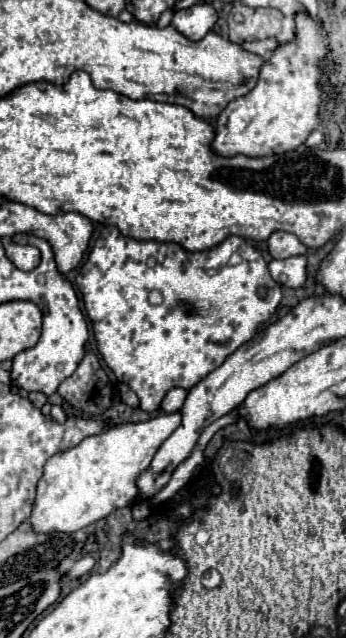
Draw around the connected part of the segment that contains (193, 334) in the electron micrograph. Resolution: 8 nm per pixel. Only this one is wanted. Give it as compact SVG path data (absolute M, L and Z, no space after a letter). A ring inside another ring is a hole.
M106 225L100 231L86 267L82 265L76 277L76 287L92 321L102 359L114 371L116 379L126 383L138 395L140 409L148 413L160 409L160 403L170 389L182 387L188 391L202 381L202 377L222 365L230 353L256 335L258 325L272 317L282 299L280 285L270 277L264 257L242 237L232 235L208 251L186 251L178 243L136 241L124 237L114 225ZM154 289L164 297L160 305L148 303L148 295Z

